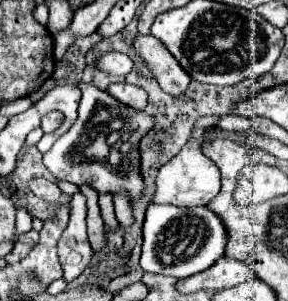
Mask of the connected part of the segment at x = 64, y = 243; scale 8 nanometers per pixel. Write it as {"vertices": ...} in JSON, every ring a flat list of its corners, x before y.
{"vertices":[[77,192,71,197,71,217,69,225,63,231,59,239,59,259,65,271,65,281,75,281,91,263,93,251,87,243,87,231,85,231,85,197]]}

